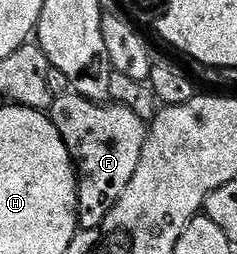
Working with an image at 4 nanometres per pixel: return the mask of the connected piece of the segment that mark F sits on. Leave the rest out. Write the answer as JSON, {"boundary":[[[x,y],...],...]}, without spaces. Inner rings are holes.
{"boundary":[[[75,94],[53,99],[50,115],[58,134],[62,134],[70,150],[72,163],[76,165],[76,190],[80,193],[76,211],[79,227],[96,228],[106,218],[106,214],[110,214],[118,198],[122,198],[122,190],[130,186],[130,178],[134,178],[134,170],[138,170],[138,158],[142,158],[142,146],[146,135],[145,121],[140,120],[133,110],[122,104],[87,100]]]}

